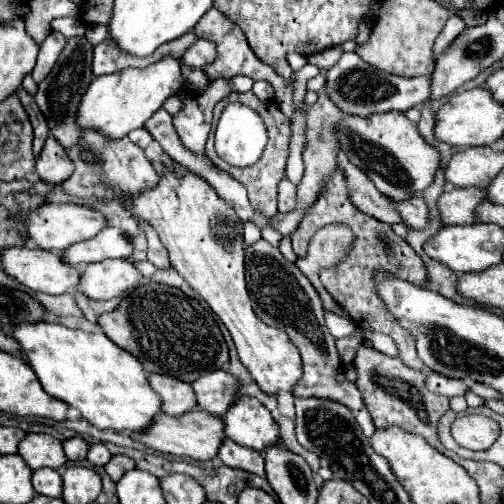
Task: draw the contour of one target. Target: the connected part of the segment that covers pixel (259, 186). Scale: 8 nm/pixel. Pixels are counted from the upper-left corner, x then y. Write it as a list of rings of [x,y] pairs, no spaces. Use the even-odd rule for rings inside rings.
[[[246,91],[246,93],[231,93],[228,97],[218,102],[214,108],[211,130],[206,143],[206,154],[218,168],[221,168],[234,179],[244,184],[246,189],[248,189],[248,199],[250,199],[254,211],[260,211],[262,215],[272,217],[272,215],[278,213],[276,195],[278,195],[278,183],[280,183],[280,179],[282,179],[284,173],[286,173],[288,141],[290,141],[290,121],[288,121],[288,117],[280,111],[280,107],[278,107],[276,101],[260,101],[252,91]],[[233,102],[240,102],[248,105],[248,107],[252,107],[252,109],[256,109],[256,113],[262,117],[262,121],[264,121],[264,125],[266,125],[266,129],[268,129],[268,143],[266,143],[266,147],[264,147],[264,151],[262,151],[260,161],[256,161],[252,167],[239,169],[228,165],[228,163],[218,156],[214,147],[214,135],[221,113],[226,105]]]

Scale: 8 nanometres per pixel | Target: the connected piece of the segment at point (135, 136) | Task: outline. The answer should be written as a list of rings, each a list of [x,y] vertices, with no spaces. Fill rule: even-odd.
[[[140,127],[140,129],[134,129],[134,131],[130,131],[128,133],[128,139],[130,141],[134,141],[136,145],[140,145],[142,149],[146,149],[148,145],[150,145],[150,141],[152,141],[152,137],[150,137],[150,133],[144,129],[144,127]]]

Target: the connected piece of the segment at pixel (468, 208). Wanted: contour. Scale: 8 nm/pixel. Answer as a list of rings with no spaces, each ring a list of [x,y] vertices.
[[[452,187],[438,197],[438,213],[444,225],[468,225],[476,221],[476,203],[484,201],[484,189]]]

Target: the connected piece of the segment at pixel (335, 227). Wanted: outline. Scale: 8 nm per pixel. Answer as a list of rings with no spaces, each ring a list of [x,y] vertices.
[[[332,224],[318,230],[314,236],[321,236],[321,243],[315,241],[314,247],[309,248],[306,257],[298,257],[296,267],[316,287],[326,309],[330,309],[338,315],[346,315],[346,311],[342,311],[342,307],[336,305],[336,301],[330,297],[330,293],[320,285],[318,271],[334,266],[347,257],[354,239],[353,233],[350,233],[350,228],[346,225]]]

